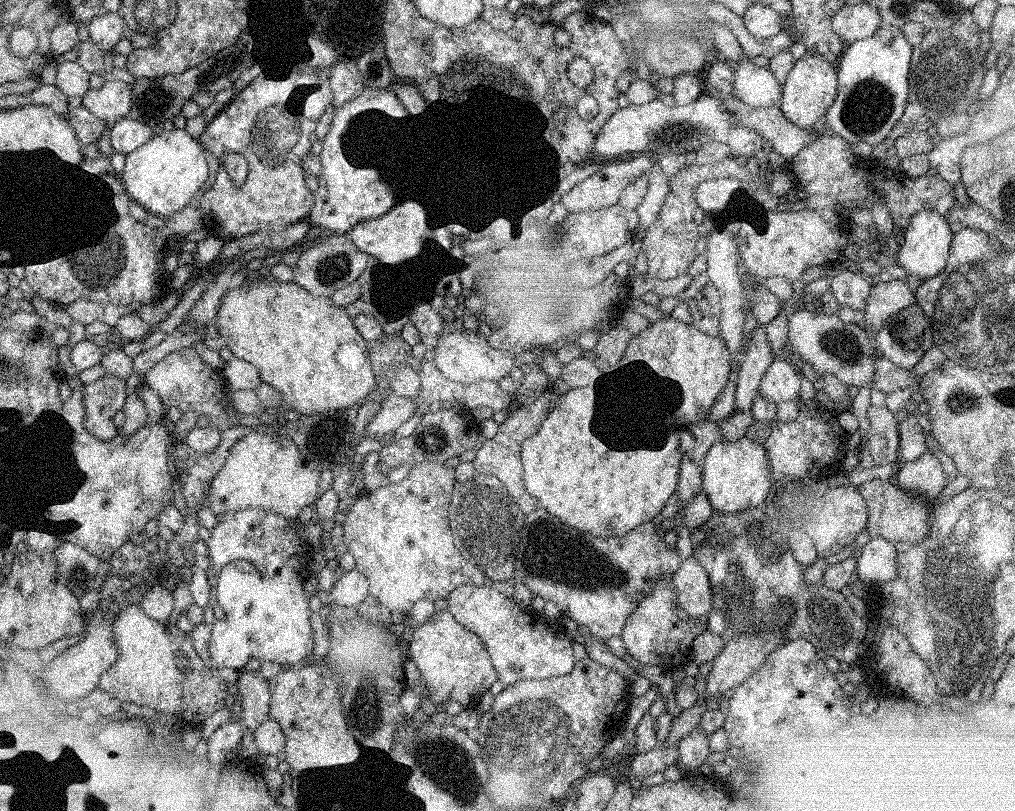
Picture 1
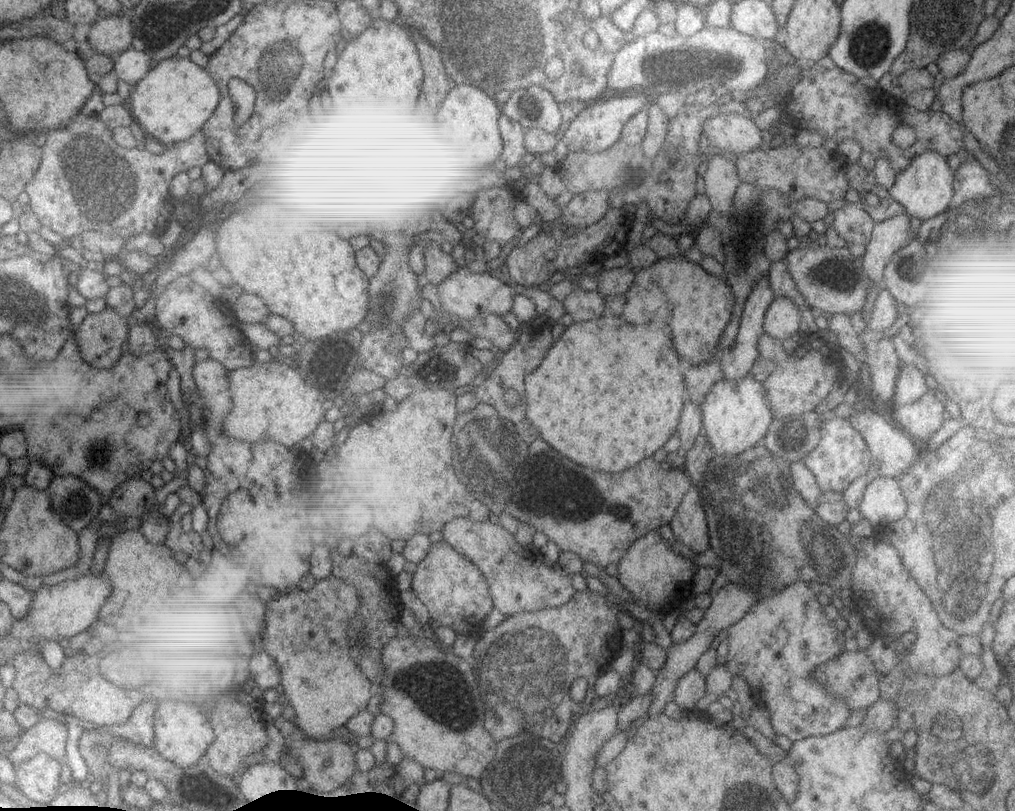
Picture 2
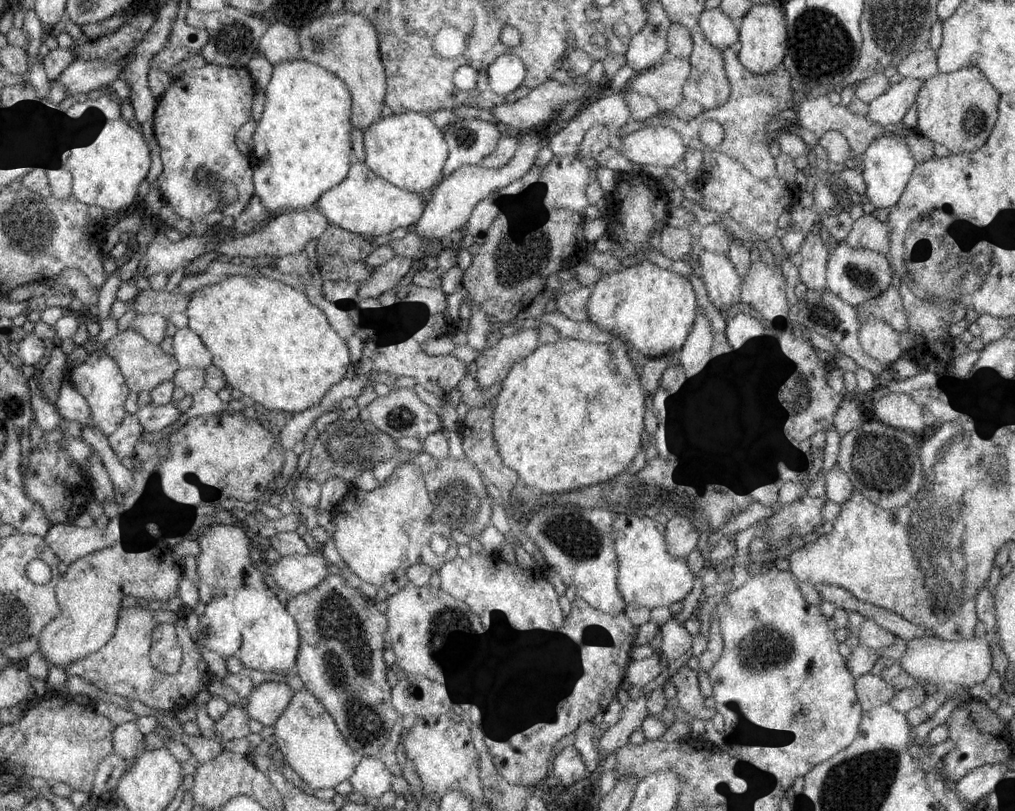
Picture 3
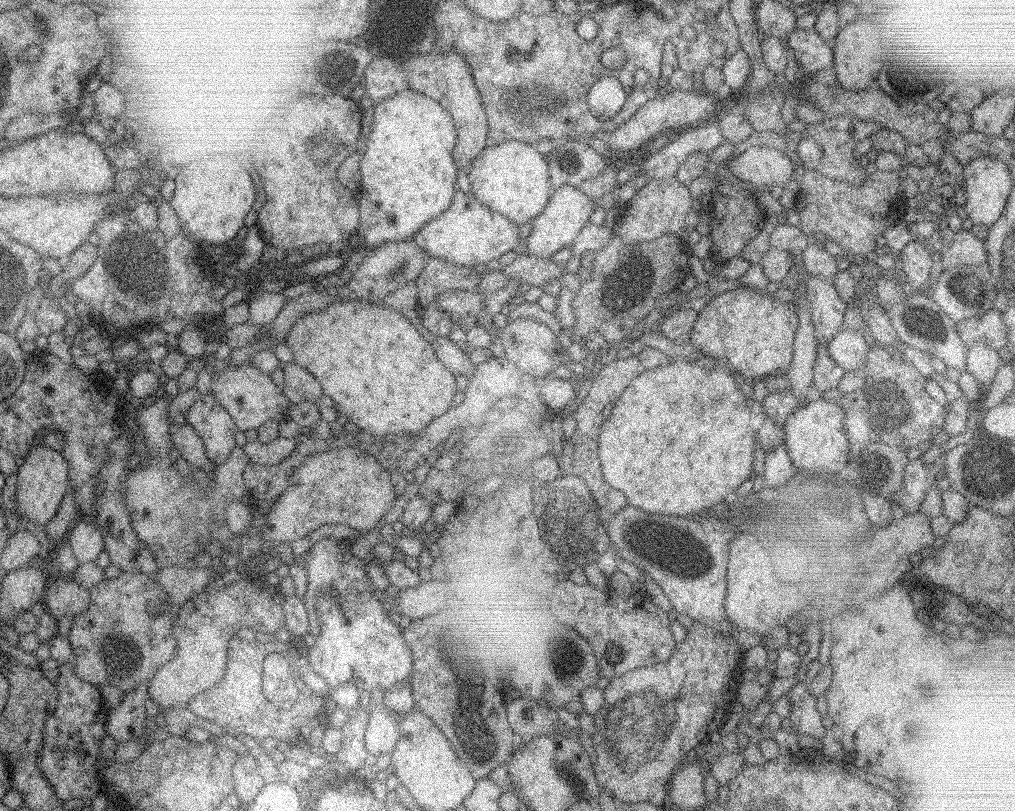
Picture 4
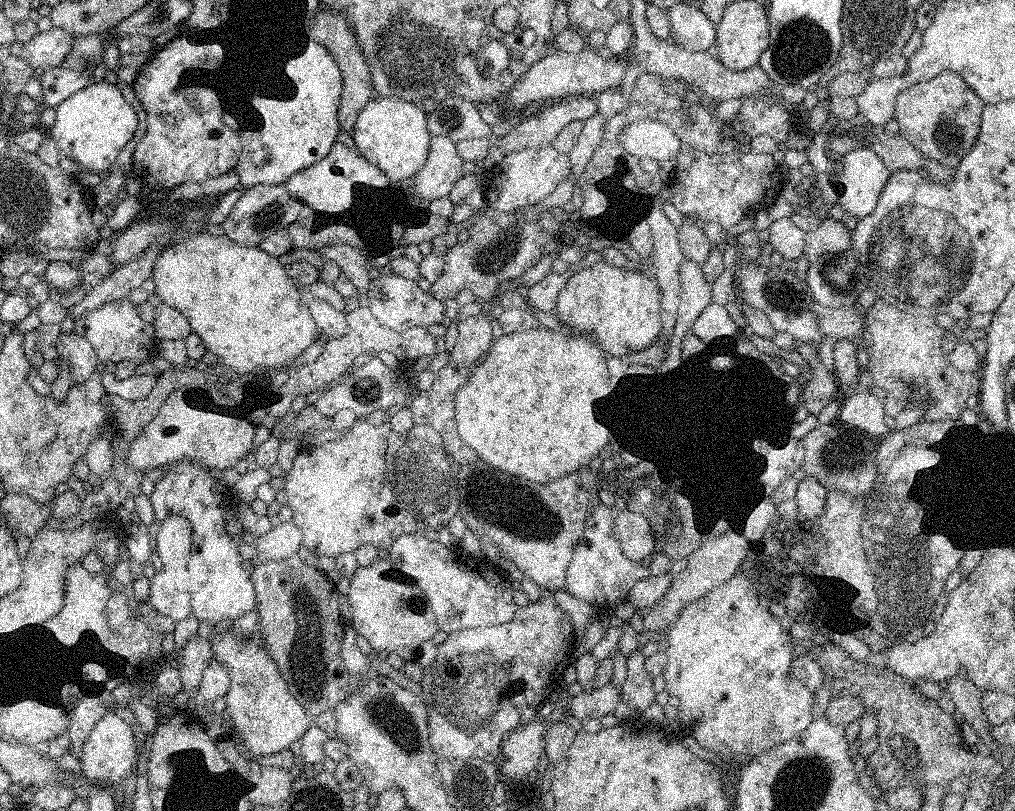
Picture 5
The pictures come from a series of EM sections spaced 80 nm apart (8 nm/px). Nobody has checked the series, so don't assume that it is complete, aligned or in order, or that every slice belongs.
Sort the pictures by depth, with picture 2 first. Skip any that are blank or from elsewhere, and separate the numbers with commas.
2, 1, 5, 4, 3

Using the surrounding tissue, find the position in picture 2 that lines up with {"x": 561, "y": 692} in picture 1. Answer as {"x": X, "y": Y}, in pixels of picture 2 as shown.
{"x": 562, "y": 624}

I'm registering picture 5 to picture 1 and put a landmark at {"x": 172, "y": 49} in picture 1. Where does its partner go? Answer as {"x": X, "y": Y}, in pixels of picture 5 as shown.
{"x": 101, "y": 1}

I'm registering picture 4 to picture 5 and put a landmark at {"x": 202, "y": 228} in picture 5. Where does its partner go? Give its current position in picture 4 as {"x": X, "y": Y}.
{"x": 330, "y": 291}

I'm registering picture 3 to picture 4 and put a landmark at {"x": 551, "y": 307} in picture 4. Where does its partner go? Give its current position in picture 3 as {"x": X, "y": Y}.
{"x": 446, "y": 282}

